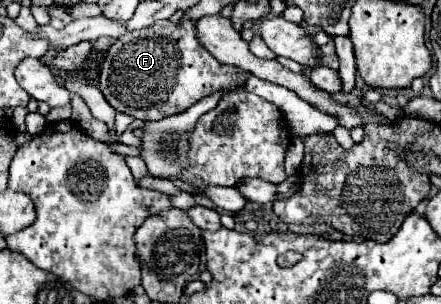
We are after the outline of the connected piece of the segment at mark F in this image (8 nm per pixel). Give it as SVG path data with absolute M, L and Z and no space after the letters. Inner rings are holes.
M159 20L149 28L123 34L107 50L99 90L105 100L117 110L139 120L161 120L177 114L219 90L233 90L245 84L245 72L233 66L219 64L195 36L195 22L183 20L181 24Z

